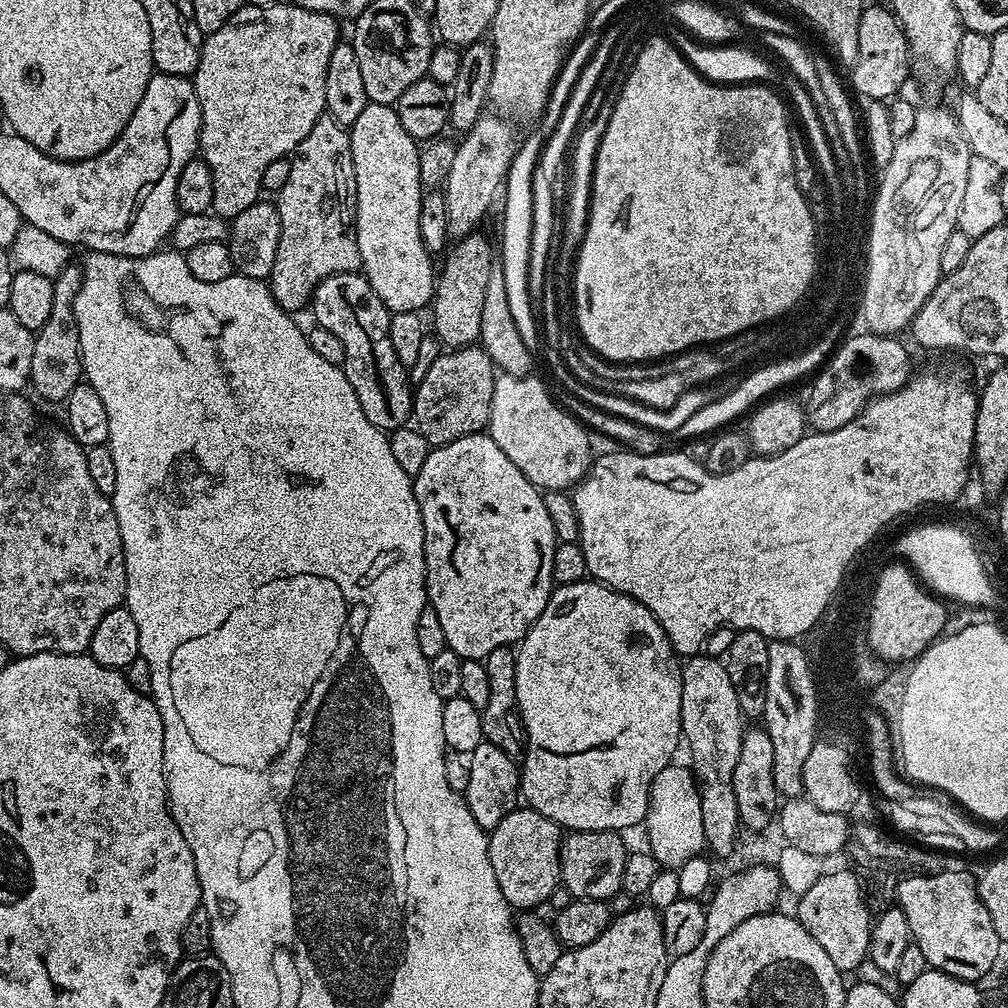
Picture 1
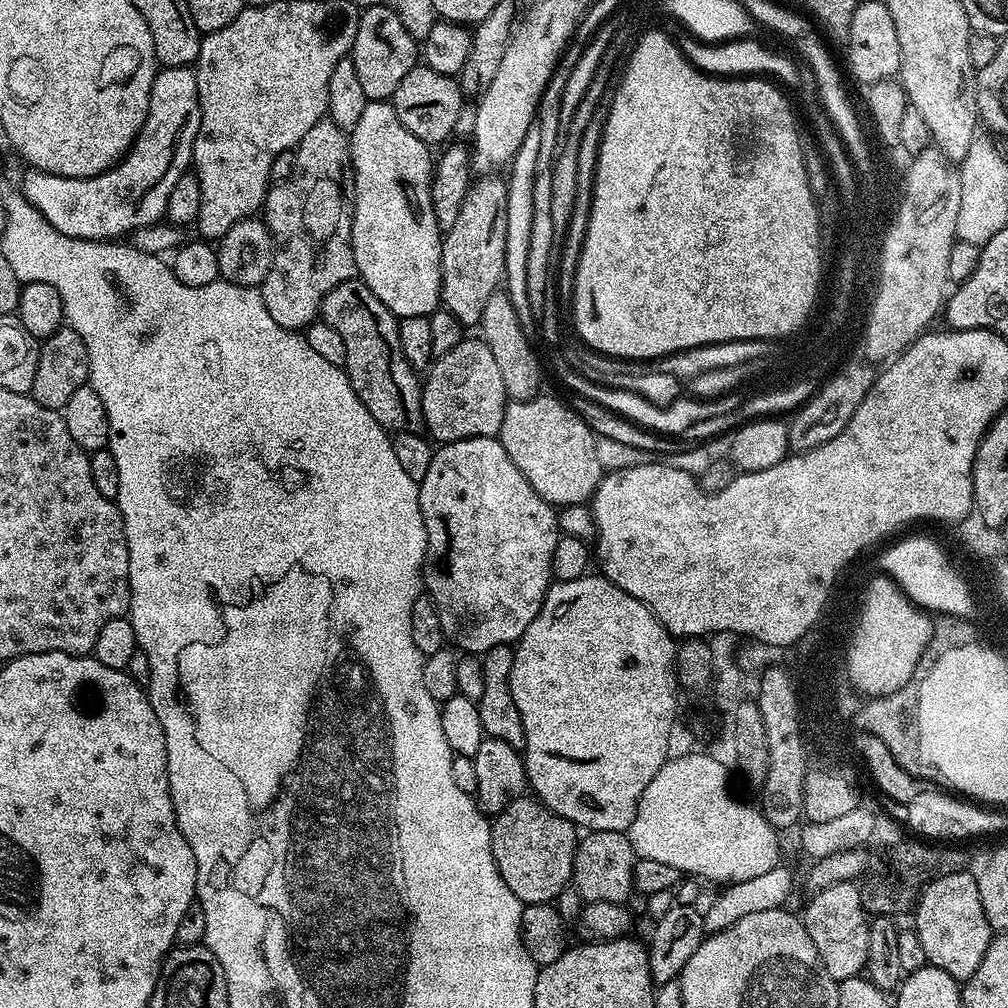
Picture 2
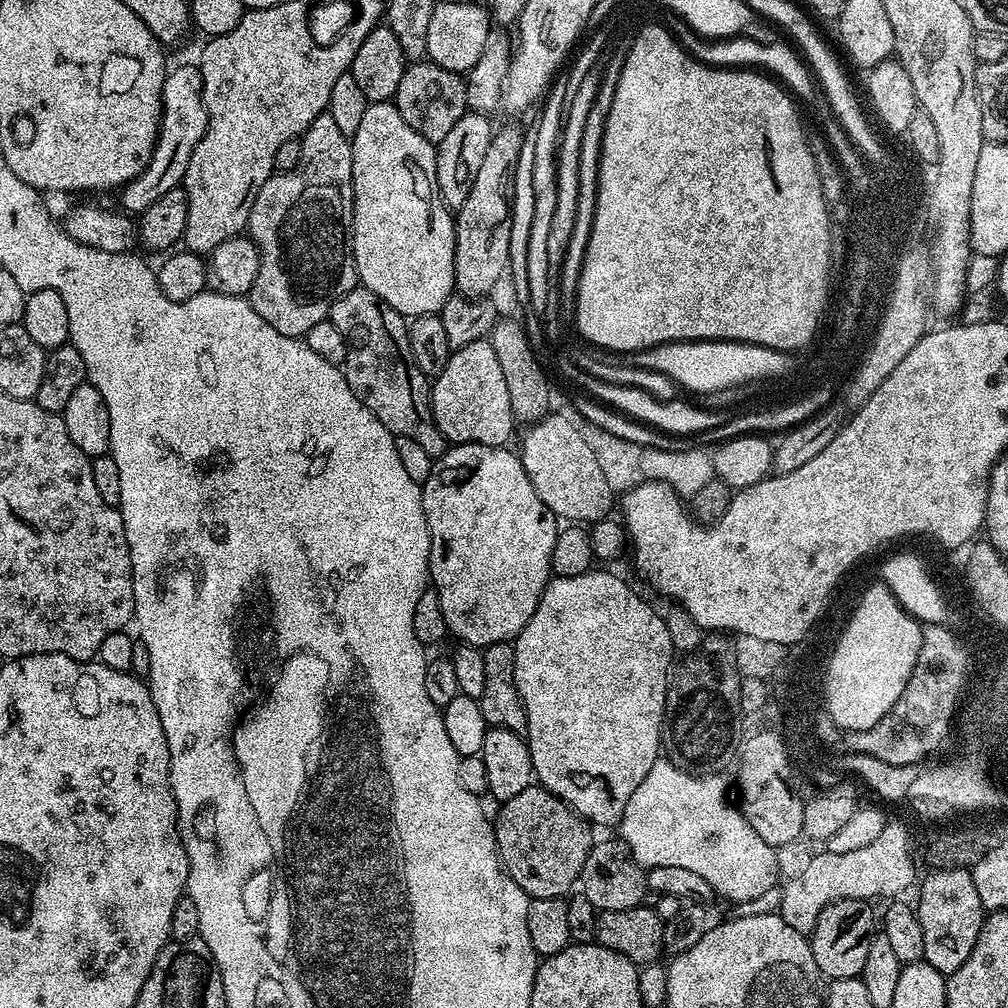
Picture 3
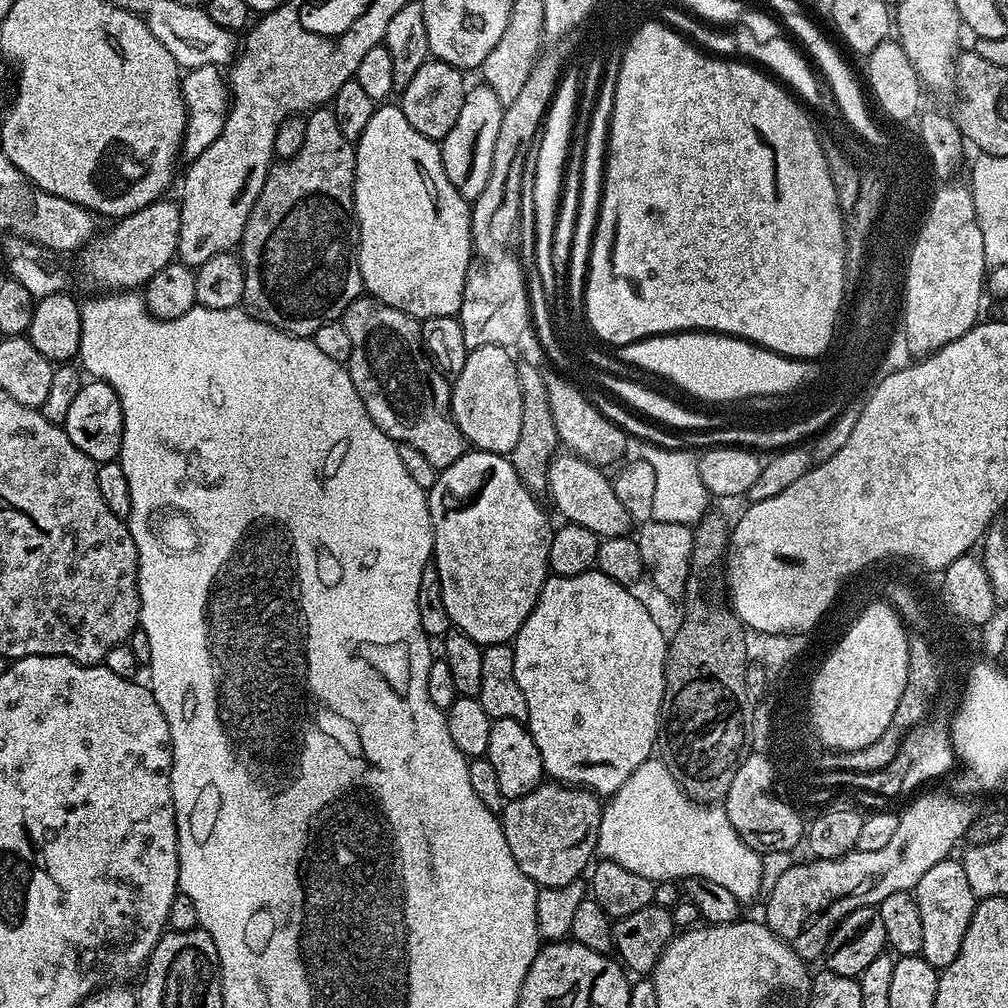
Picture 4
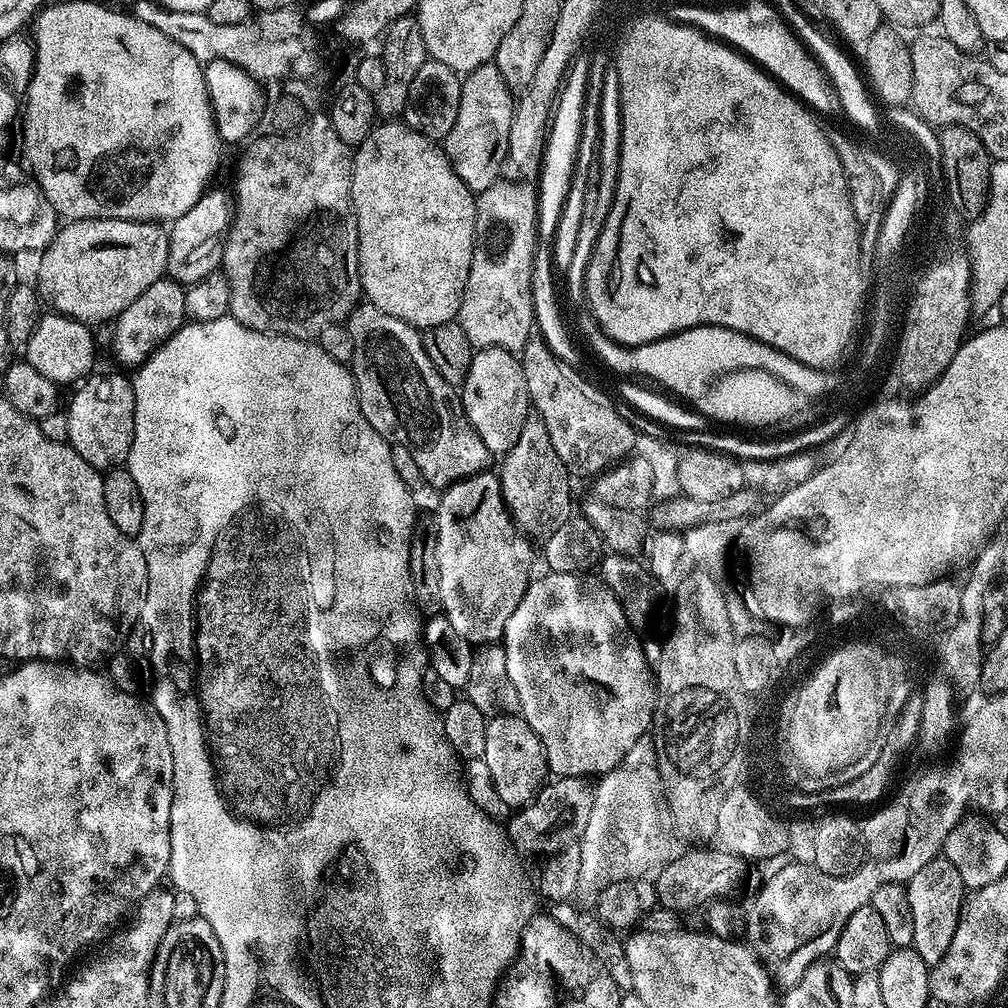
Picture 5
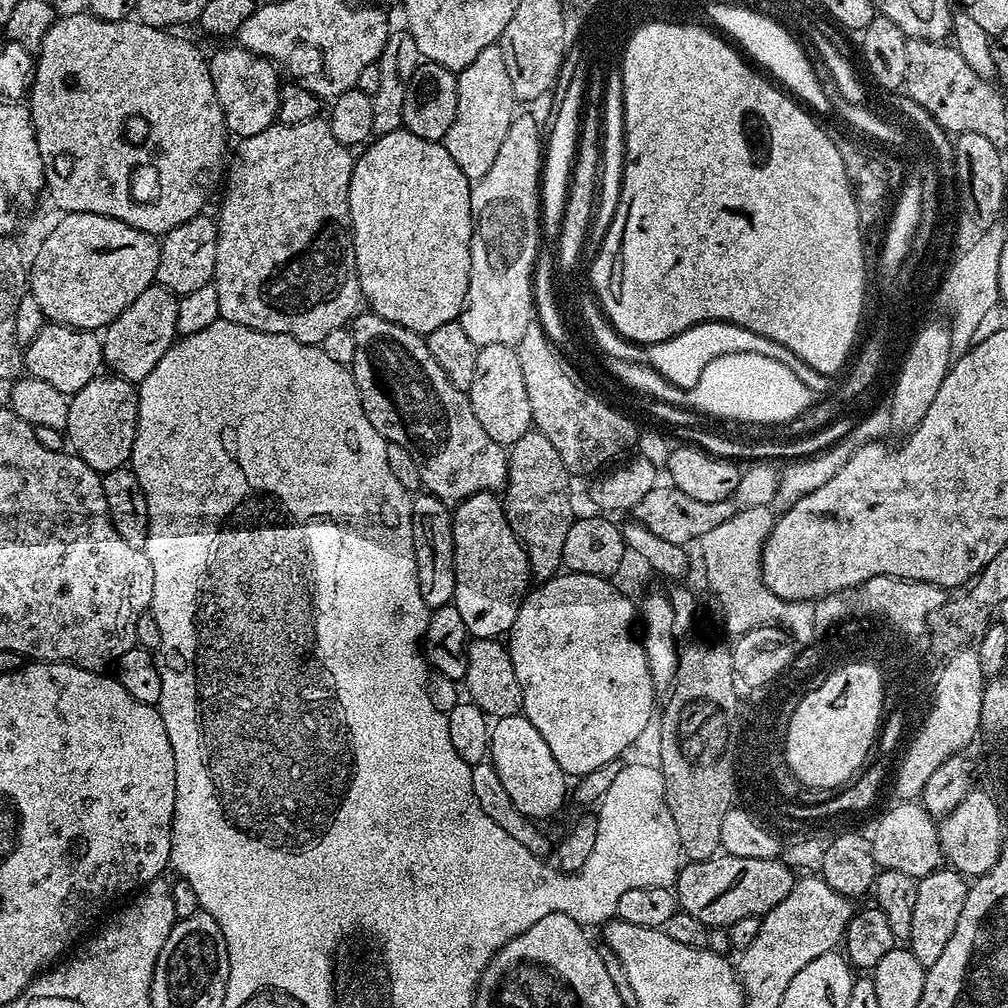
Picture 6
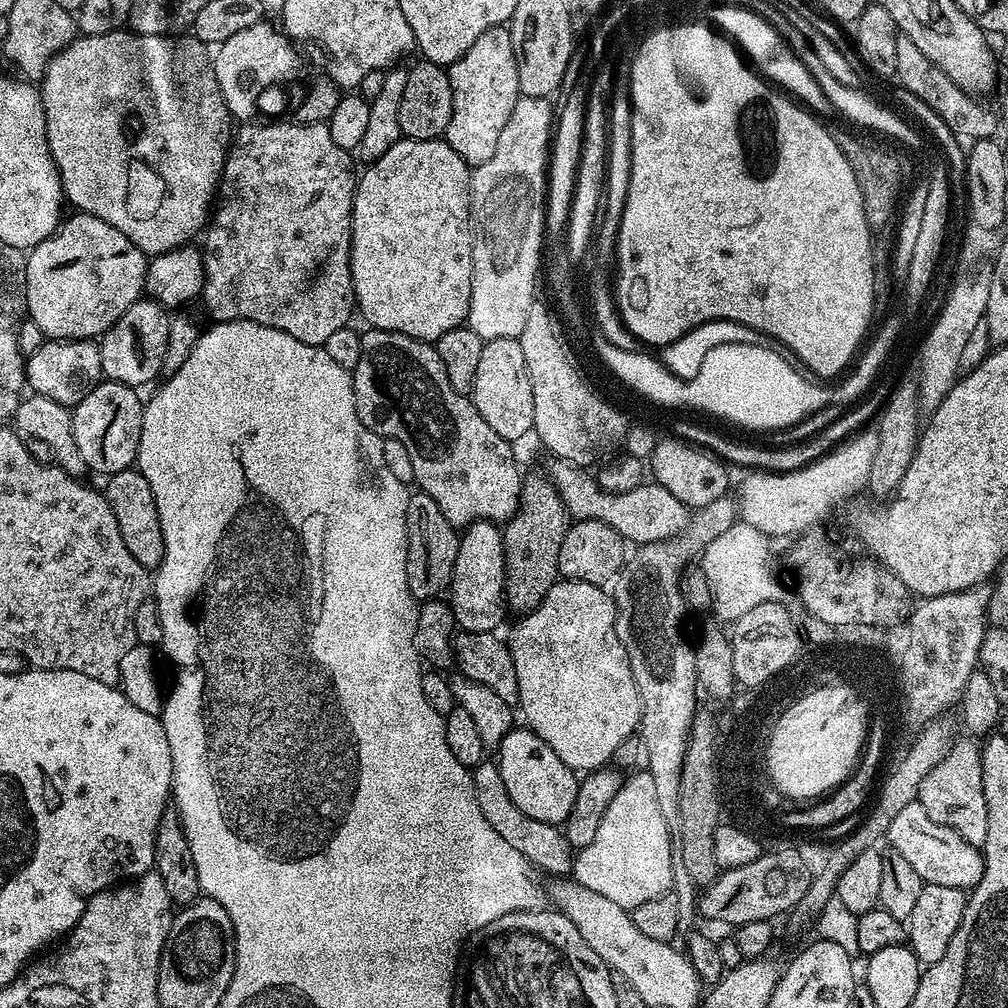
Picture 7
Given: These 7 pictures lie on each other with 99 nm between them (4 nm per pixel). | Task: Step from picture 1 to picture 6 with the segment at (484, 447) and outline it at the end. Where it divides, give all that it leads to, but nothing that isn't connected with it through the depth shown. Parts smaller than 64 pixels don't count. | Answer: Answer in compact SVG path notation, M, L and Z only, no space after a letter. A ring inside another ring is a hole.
M479 492L470 498L461 500L459 504L455 505L452 512L452 533L454 534L454 594L452 595L452 599L458 610L458 614L462 614L462 622L466 626L468 635L478 640L494 640L503 637L514 626L514 618L518 618L520 602L524 599L530 588L530 583L528 584L530 573L528 571L528 559L524 553L524 548L520 545L520 540L514 534L514 530L510 530L510 522L504 513L504 505L501 497L496 492Z

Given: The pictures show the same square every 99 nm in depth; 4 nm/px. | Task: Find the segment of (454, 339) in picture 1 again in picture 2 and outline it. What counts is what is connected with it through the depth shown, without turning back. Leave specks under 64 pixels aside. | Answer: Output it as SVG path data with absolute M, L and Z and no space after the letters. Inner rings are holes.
M484 174L475 179L462 202L462 210L458 210L454 226L443 233L440 242L440 303L443 311L449 312L461 326L479 325L482 310L486 310L486 302L490 302L490 298L505 279L507 190L508 181L503 175L500 177L500 174Z

